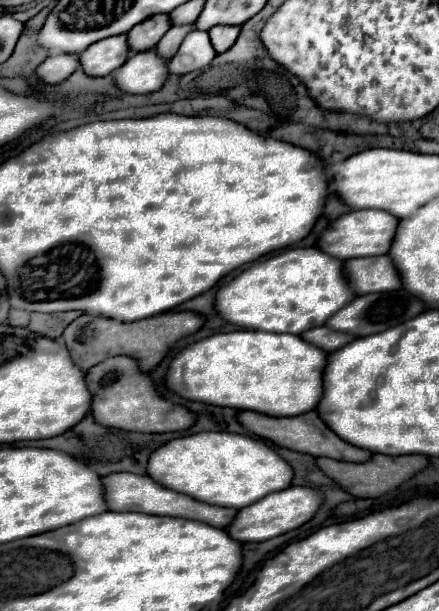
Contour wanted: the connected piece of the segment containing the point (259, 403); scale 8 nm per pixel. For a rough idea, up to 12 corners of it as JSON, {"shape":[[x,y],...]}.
{"shape":[[240,330],[182,348],[184,400],[298,416],[318,406],[326,352]]}

